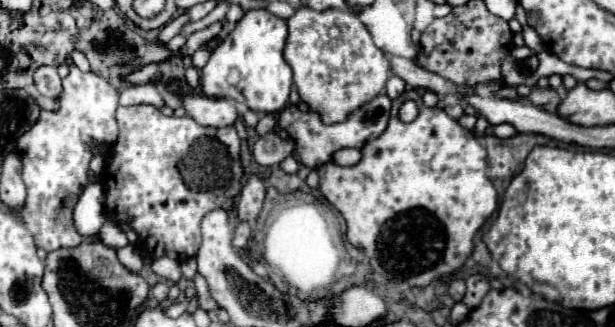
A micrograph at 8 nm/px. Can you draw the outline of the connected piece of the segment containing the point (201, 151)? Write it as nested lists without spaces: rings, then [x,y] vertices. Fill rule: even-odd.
[[[140,104],[140,106],[120,106],[116,110],[116,120],[120,126],[120,136],[116,140],[116,144],[112,146],[112,160],[106,166],[106,174],[102,174],[102,186],[106,192],[106,210],[110,212],[110,216],[114,216],[120,224],[126,222],[126,226],[130,226],[130,230],[134,230],[138,234],[138,246],[140,250],[146,254],[148,260],[158,260],[162,256],[174,258],[174,260],[186,260],[186,258],[194,258],[198,254],[198,246],[200,246],[200,220],[204,218],[204,214],[212,212],[212,210],[226,210],[230,212],[234,206],[236,196],[240,194],[242,188],[242,176],[244,176],[244,166],[242,166],[242,158],[240,158],[240,146],[242,140],[238,136],[238,132],[234,130],[234,126],[226,126],[226,128],[204,128],[200,124],[196,124],[192,118],[184,116],[184,118],[172,118],[172,116],[164,116],[158,108],[150,106],[150,104]]]

